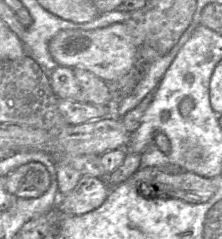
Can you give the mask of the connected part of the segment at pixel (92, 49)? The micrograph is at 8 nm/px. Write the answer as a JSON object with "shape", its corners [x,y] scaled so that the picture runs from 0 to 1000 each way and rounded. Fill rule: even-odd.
{"shape":[[[563,92],[419,126],[275,126],[221,176],[221,213],[266,276],[374,280],[473,343],[509,343],[572,310],[613,268],[617,197]]]}

